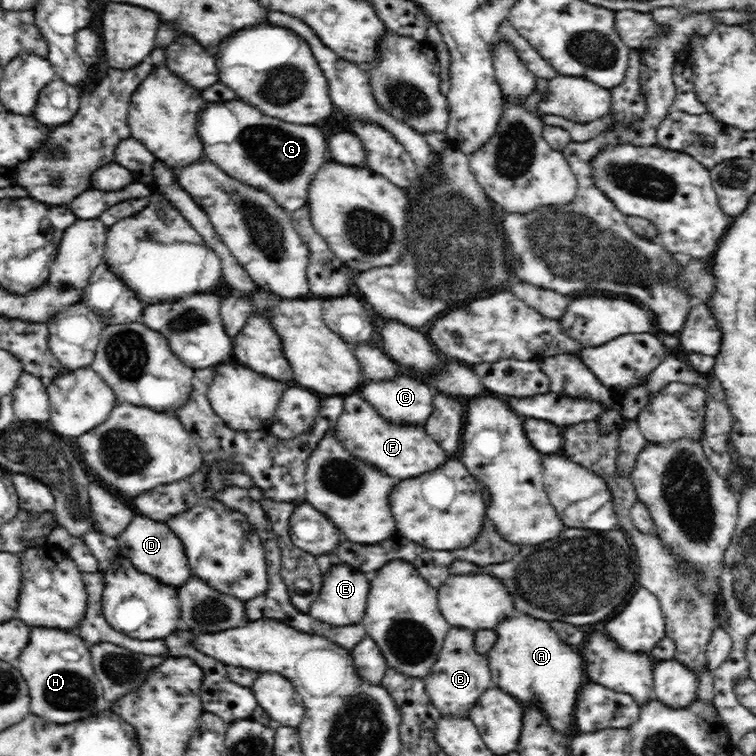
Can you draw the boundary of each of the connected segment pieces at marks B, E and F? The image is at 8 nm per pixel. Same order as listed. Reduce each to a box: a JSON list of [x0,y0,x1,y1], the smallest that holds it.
[[423,627,494,717],[310,564,371,626],[334,390,446,478]]

